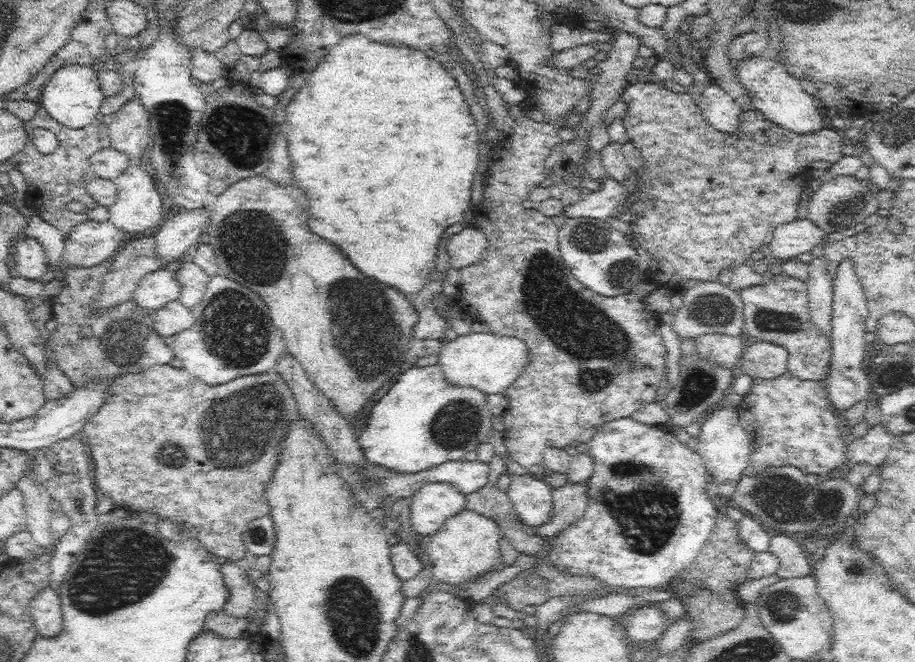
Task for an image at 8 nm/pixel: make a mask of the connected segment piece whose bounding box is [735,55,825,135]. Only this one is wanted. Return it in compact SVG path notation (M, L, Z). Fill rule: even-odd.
M761 55L746 57L737 62L735 70L756 112L762 112L764 117L775 124L797 134L814 134L825 127L824 117L820 115L815 98L802 89L800 79L788 73L780 60L764 59Z

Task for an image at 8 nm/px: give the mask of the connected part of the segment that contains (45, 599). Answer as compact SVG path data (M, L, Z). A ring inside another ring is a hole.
M46 588L33 598L29 608L38 636L53 638L60 634L63 627L63 615L59 592Z

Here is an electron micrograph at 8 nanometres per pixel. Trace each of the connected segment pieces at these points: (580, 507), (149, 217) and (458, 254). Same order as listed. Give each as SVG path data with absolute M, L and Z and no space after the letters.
M587 481L578 484L567 482L564 486L554 488L551 495L551 515L544 524L535 528L536 534L548 541L584 516L588 500Z
M138 163L131 164L121 176L113 181L117 186L117 199L112 206L109 206L109 220L124 234L144 233L150 228L157 227L165 219L162 198L154 186L154 176L144 168L140 168Z
M467 226L447 242L447 253L452 268L474 264L488 248L488 238L475 226Z

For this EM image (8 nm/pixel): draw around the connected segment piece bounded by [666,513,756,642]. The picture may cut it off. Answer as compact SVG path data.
M719 513L698 558L688 568L684 568L666 589L680 595L679 599L693 618L694 630L690 636L694 642L712 640L715 636L736 628L744 619L746 605L737 595L736 589L750 579L749 564L756 552L739 540L736 525L737 522L728 515Z

